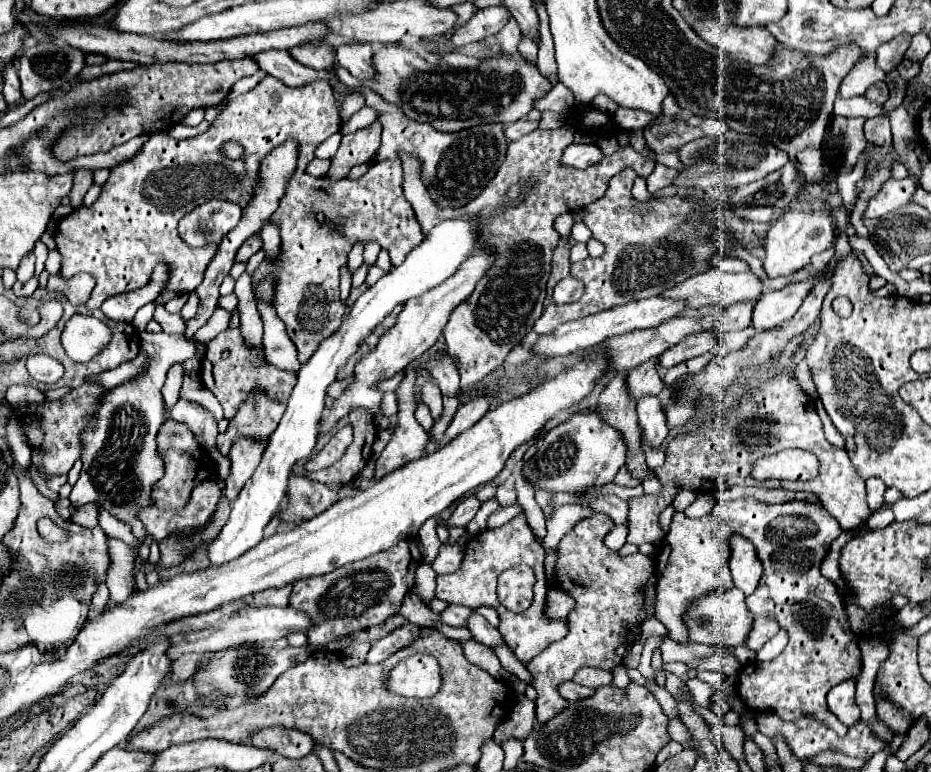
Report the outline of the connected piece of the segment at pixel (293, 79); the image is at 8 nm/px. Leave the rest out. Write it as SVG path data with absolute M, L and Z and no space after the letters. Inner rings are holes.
M262 51L262 55L252 55L252 59L268 75L278 77L282 83L286 83L290 87L300 87L300 85L312 83L316 79L330 81L330 73L314 71L310 67L302 67L286 51Z

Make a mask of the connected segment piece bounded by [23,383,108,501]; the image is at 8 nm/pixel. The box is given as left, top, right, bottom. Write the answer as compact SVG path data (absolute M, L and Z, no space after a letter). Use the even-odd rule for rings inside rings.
M84 383L82 387L70 391L68 395L64 395L62 399L56 401L48 401L44 405L28 405L28 409L24 411L23 417L35 416L38 421L33 423L32 426L46 429L46 437L44 437L44 447L34 449L32 451L32 464L30 466L30 475L34 485L38 487L38 491L44 497L56 501L59 494L50 489L46 489L46 483L40 479L38 469L46 471L48 475L62 475L68 473L74 465L76 459L80 459L80 451L82 451L82 433L90 427L90 419L96 413L102 397L106 395L106 387L98 385L98 383ZM34 413L34 414L33 414Z

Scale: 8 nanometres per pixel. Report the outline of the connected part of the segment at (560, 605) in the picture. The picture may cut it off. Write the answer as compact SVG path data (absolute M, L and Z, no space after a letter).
M550 589L548 591L548 615L550 617L556 617L556 619L562 619L562 617L568 617L572 611L574 611L574 599L570 595L566 595L564 591L560 589Z

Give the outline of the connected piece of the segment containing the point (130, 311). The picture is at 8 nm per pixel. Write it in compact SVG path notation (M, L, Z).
M158 265L146 287L108 297L104 301L106 317L115 321L129 322L129 317L134 317L142 306L152 303L164 291L166 281L168 281L168 269L164 265Z

